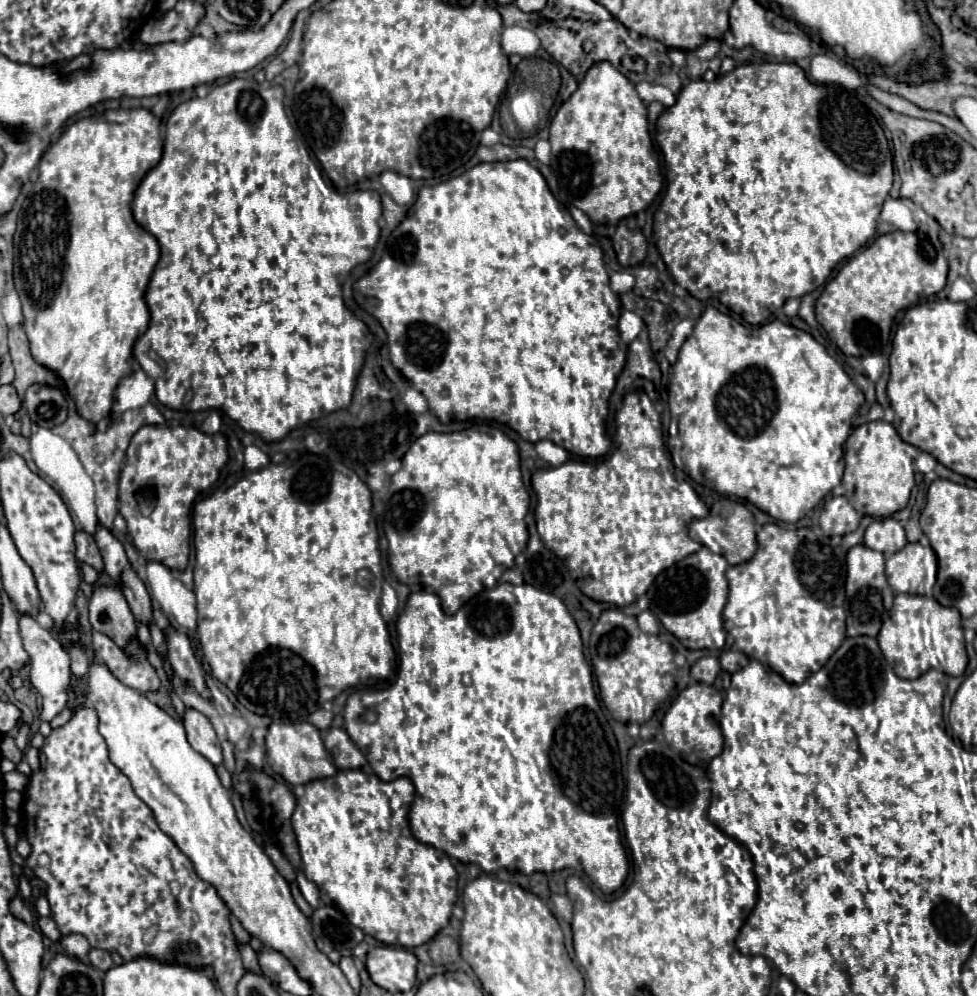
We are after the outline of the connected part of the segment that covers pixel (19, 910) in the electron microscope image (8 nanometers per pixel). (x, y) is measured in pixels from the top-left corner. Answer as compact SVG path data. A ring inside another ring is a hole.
M15 897L15 899L11 901L11 913L13 913L17 919L25 921L27 925L31 925L31 923L33 923L33 913L31 913L31 909L23 903L23 899L21 899L21 897Z

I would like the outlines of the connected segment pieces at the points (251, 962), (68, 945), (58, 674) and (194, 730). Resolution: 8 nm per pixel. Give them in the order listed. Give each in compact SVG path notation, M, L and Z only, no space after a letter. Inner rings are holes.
M239 945L239 949L241 949L241 957L243 957L243 965L245 965L245 969L247 969L247 971L255 971L257 975L263 975L263 973L259 971L257 953L255 953L249 945Z
M77 933L65 935L65 937L61 939L61 947L65 949L67 955L79 957L79 959L85 959L87 953L89 953L89 949L91 949L89 941L87 941L83 935L77 935Z
M21 615L19 617L19 631L25 643L25 651L29 653L29 663L31 663L31 683L33 687L41 693L43 697L43 709L41 709L41 719L43 721L53 721L53 717L65 707L67 703L67 689L71 683L71 669L69 669L69 655L65 651L65 647L59 643L59 639L55 639L49 631L41 629L39 623L29 617L29 615Z
M187 707L185 715L183 715L183 725L185 725L187 741L191 743L191 747L195 751L199 751L203 757L207 757L213 765L223 761L221 745L219 745L219 739L215 735L215 729L203 713L199 713L193 707Z

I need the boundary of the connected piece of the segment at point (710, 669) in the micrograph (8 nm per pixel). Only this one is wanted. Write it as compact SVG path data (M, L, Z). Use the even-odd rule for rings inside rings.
M709 655L709 657L701 657L693 667L691 667L691 679L697 683L707 683L711 685L715 681L715 677L719 675L721 667L719 667L719 659Z

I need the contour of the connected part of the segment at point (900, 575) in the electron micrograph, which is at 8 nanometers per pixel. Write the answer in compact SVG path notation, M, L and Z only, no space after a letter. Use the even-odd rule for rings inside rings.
M907 543L901 551L887 557L887 563L885 563L887 581L895 593L931 597L935 585L935 573L937 573L937 558L933 549L930 546L919 545L919 543Z

